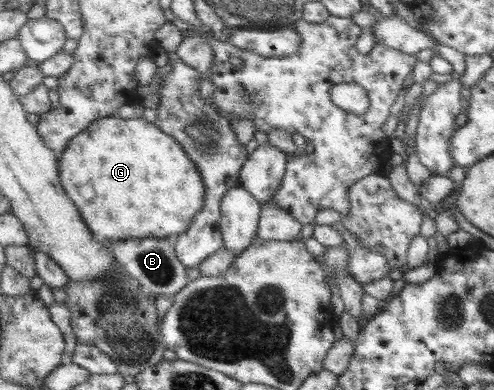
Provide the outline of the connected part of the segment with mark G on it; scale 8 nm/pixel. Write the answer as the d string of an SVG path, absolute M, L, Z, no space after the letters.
M118 116L97 120L71 139L59 157L59 176L63 188L79 207L91 232L104 241L133 237L174 240L190 228L191 221L205 206L207 187L194 160L187 156L182 144L174 136L147 120Z

